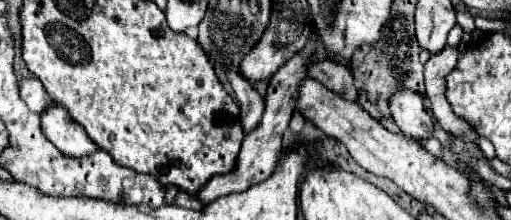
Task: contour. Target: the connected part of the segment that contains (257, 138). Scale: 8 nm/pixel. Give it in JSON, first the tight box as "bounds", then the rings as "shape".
{"bounds":[198,36,316,204],"shape":[[[316,36],[306,44],[306,48],[296,54],[290,62],[286,62],[268,82],[268,90],[266,90],[266,96],[264,96],[264,114],[262,114],[262,122],[258,124],[256,130],[252,130],[250,134],[246,134],[244,142],[242,142],[242,148],[240,148],[240,154],[238,154],[238,166],[234,172],[230,174],[224,174],[224,176],[214,176],[204,188],[202,192],[198,194],[198,200],[202,200],[204,204],[220,198],[220,196],[226,196],[226,194],[232,194],[232,192],[244,192],[248,190],[252,184],[258,184],[262,180],[266,180],[272,172],[274,172],[274,166],[282,154],[282,134],[284,130],[288,128],[288,122],[292,118],[292,112],[294,112],[294,104],[296,104],[296,86],[300,80],[306,78],[306,64],[310,62],[310,56],[314,52],[314,46],[316,46]]]}

